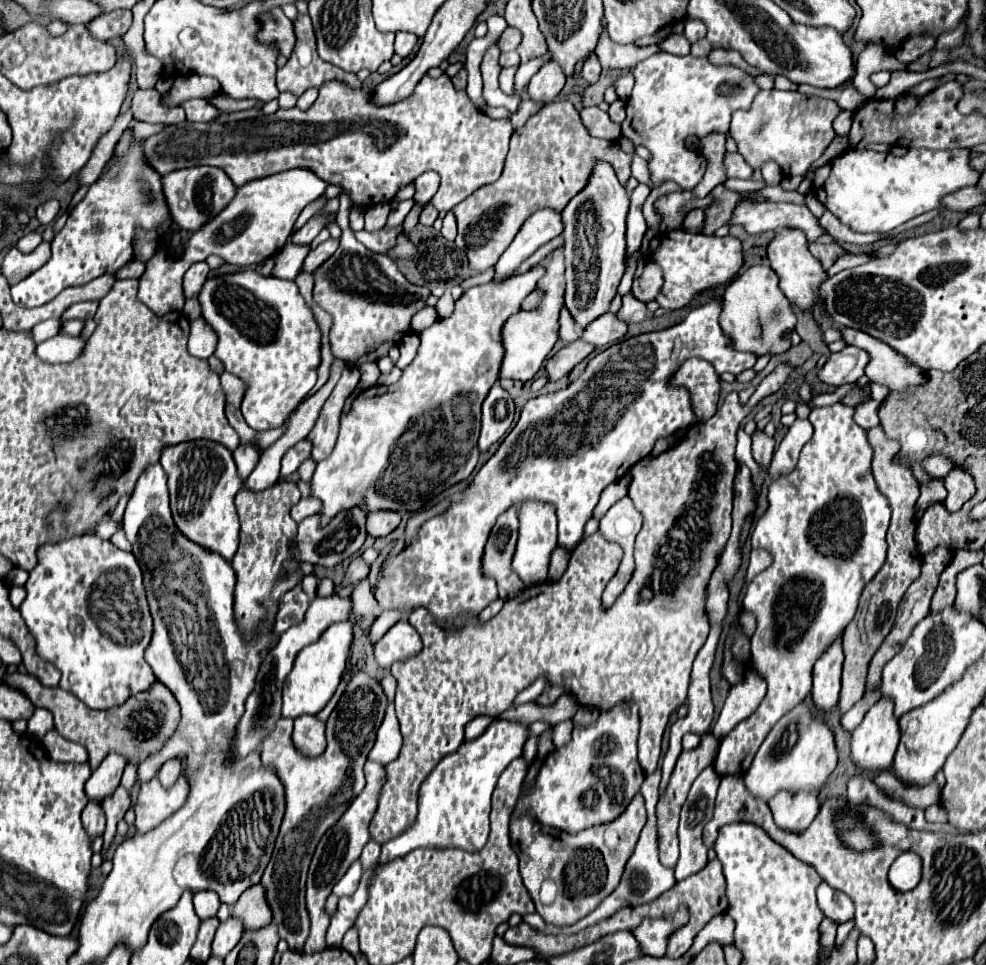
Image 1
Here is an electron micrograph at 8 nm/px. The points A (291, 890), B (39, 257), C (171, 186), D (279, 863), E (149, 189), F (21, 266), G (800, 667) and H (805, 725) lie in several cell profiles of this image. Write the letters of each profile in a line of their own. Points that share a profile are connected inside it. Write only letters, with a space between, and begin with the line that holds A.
A D
B F
C
E
G
H

